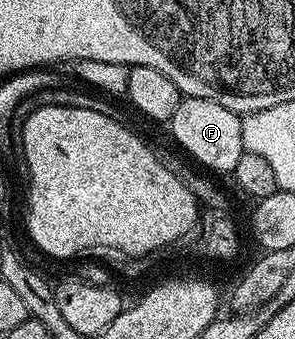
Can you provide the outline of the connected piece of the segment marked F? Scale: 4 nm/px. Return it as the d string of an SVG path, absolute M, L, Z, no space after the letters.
M183 96L178 102L168 129L174 141L191 157L191 162L203 165L206 169L215 169L218 173L233 174L236 163L243 153L242 117L228 107L220 107L212 99Z

